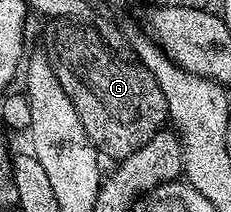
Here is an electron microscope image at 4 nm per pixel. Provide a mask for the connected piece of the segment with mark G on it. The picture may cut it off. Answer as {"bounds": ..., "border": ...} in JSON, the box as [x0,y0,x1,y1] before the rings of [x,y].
{"bounds":[43,18,169,162],"border":[[[55,18],[48,24],[51,25],[43,32],[47,61],[57,74],[57,82],[61,82],[61,90],[65,90],[69,102],[73,102],[73,110],[77,110],[77,118],[81,118],[81,126],[85,126],[92,146],[104,157],[112,156],[115,162],[141,150],[141,146],[145,146],[145,142],[149,142],[149,138],[153,138],[169,120],[167,99],[161,94],[161,86],[157,86],[157,78],[142,63],[126,64],[118,60],[115,57],[118,55],[108,48],[94,27],[86,28],[83,22],[71,18]]]}

